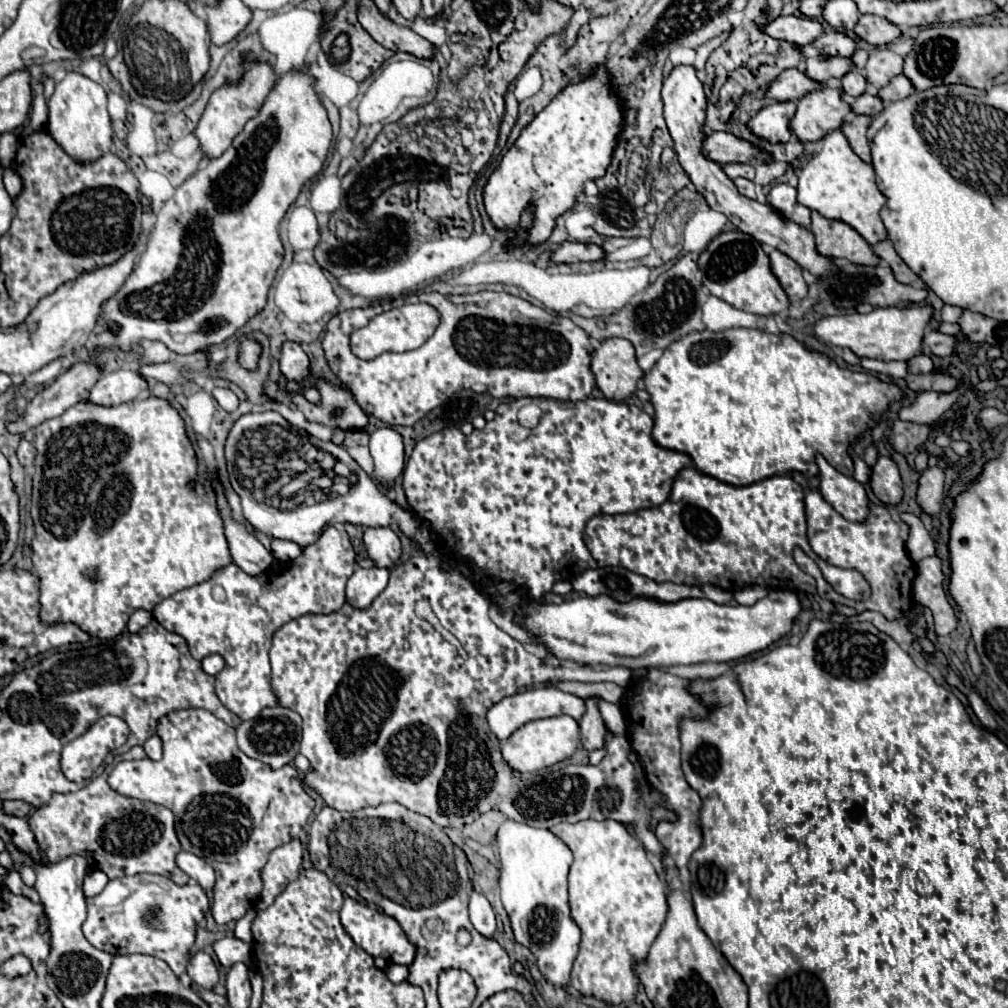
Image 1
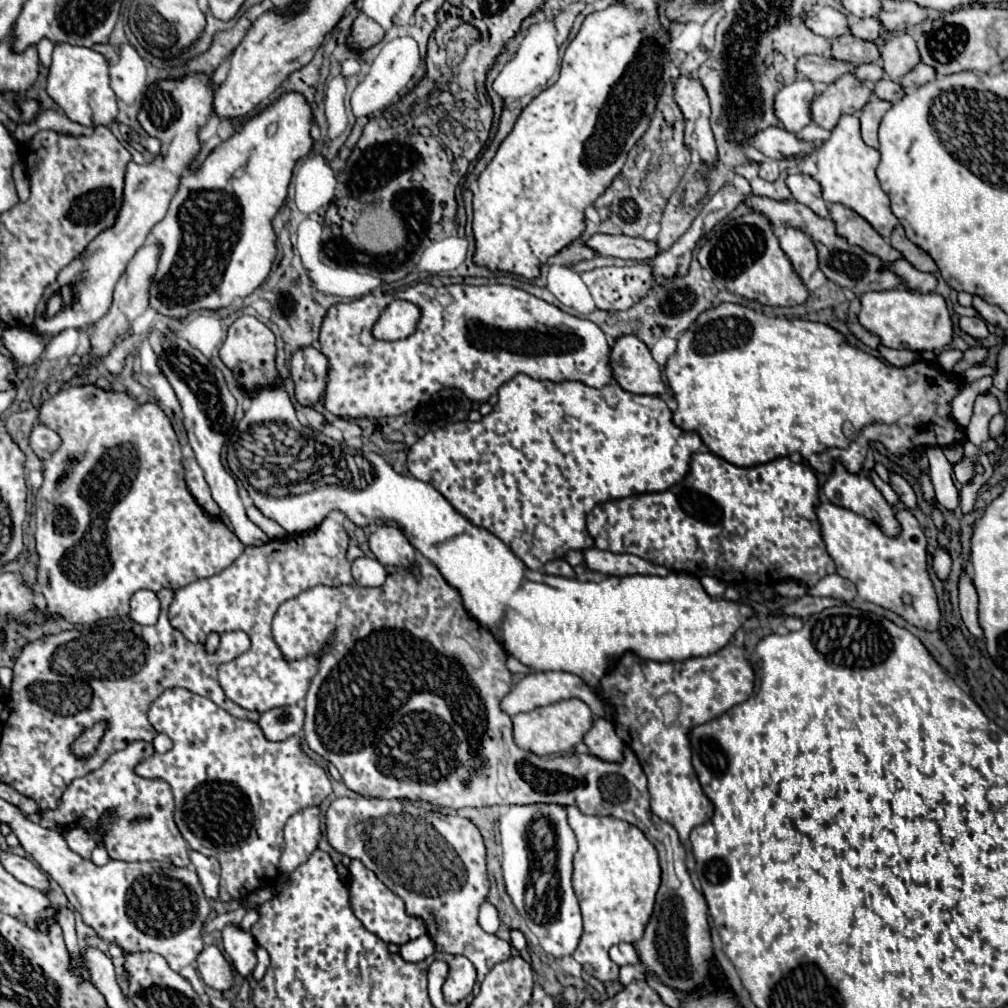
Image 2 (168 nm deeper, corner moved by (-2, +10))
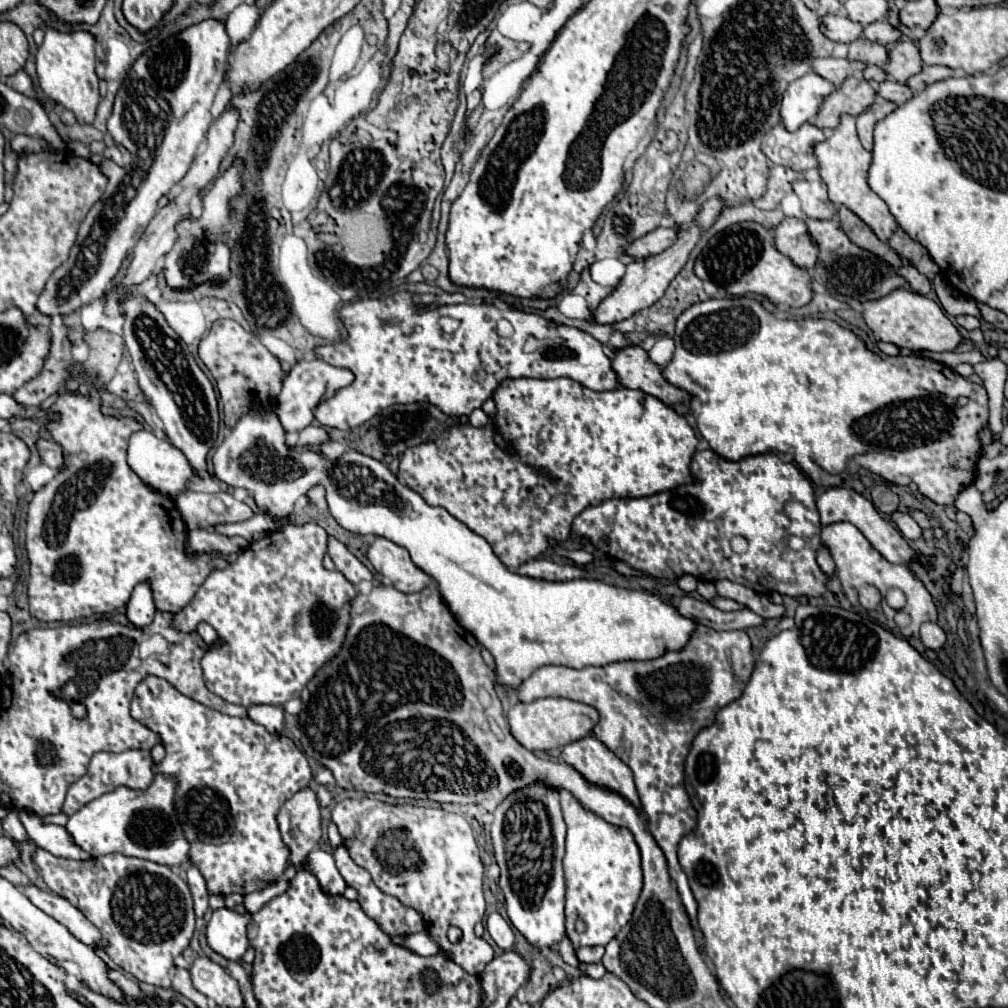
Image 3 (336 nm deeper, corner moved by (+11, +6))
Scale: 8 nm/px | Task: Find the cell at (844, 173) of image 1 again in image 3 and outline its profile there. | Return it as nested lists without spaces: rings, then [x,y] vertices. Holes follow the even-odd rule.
[[[843,115],[839,127],[823,141],[815,147],[815,155],[819,159],[819,173],[821,179],[827,183],[829,187],[829,199],[835,205],[845,205],[847,209],[851,209],[855,215],[859,215],[881,241],[889,241],[891,233],[899,227],[895,217],[891,215],[887,203],[875,195],[871,191],[871,187],[867,185],[867,171],[871,165],[871,153],[863,149],[863,145],[859,143],[857,131],[855,131],[855,117],[851,115]]]

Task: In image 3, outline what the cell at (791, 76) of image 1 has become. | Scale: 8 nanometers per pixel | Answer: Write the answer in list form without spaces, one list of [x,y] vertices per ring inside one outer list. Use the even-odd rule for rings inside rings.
[[[832,55],[829,57],[819,57],[813,63],[813,69],[815,69],[815,73],[823,75],[827,81],[831,81],[837,87],[841,87],[843,81],[851,75],[851,61],[849,59],[835,59]]]

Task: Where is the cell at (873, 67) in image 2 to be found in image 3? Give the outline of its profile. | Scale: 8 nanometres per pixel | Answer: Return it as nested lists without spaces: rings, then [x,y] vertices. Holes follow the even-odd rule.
[[[867,65],[865,71],[863,71],[863,77],[865,77],[867,81],[871,81],[871,83],[881,83],[881,81],[887,79],[887,73],[885,73],[885,69],[881,69],[881,67]]]

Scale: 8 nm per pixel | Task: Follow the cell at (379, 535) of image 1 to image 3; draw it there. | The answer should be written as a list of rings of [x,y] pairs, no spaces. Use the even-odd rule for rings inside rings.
[[[377,537],[371,543],[369,561],[377,573],[387,577],[393,587],[403,593],[417,593],[433,581],[411,561],[407,549],[399,547],[397,543],[385,537]]]

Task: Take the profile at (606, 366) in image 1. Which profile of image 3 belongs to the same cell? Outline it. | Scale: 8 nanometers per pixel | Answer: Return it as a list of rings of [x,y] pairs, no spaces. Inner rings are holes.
[[[639,345],[617,351],[613,357],[613,369],[619,377],[619,383],[627,389],[641,389],[647,395],[659,397],[667,405],[691,401],[691,395],[687,391],[665,381],[663,367],[653,363],[647,351]]]

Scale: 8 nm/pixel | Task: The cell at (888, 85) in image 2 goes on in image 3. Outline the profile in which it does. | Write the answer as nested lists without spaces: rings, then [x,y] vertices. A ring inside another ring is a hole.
[[[887,79],[887,81],[879,83],[877,95],[885,97],[887,101],[893,101],[897,105],[903,105],[905,101],[909,101],[913,97],[913,91],[909,89],[909,85],[903,85],[903,83],[897,83],[893,79]]]

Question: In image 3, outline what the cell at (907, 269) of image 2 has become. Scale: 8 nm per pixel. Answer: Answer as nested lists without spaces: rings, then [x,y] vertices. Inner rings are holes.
[[[905,263],[901,269],[899,269],[899,275],[903,275],[907,279],[907,283],[911,285],[911,289],[919,295],[929,295],[931,293],[931,281],[921,275],[911,263]]]

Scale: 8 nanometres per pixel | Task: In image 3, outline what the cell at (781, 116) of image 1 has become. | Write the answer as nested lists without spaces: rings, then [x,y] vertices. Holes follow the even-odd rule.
[[[807,73],[793,81],[781,101],[781,117],[787,131],[799,129],[803,123],[813,121],[821,103],[837,87],[817,73]]]

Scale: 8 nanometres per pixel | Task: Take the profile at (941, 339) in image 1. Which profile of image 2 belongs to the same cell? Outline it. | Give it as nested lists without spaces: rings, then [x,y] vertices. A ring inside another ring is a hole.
[[[960,317],[960,329],[978,341],[988,337],[988,327],[980,317]]]

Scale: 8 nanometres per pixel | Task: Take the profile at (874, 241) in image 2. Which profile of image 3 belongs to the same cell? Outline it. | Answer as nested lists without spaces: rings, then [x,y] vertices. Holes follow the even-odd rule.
[[[839,207],[839,219],[841,219],[843,231],[847,231],[849,239],[851,239],[855,245],[859,245],[859,247],[875,253],[875,255],[881,257],[883,261],[891,263],[895,269],[899,269],[899,267],[903,265],[901,257],[899,257],[887,243],[883,243],[883,241],[873,233],[873,229],[871,229],[867,223],[863,223],[853,211],[849,211],[847,207]]]

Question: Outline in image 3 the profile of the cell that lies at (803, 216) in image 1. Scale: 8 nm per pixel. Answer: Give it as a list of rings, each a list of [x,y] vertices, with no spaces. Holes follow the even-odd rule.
[[[817,169],[804,173],[804,178],[793,183],[797,197],[803,203],[803,213],[813,219],[833,219],[837,207],[827,197],[827,185],[822,181]]]

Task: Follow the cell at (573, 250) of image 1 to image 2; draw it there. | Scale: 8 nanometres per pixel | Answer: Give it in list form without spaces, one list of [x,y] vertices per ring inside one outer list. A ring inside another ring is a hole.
[[[592,235],[588,239],[588,247],[598,255],[620,257],[620,259],[652,259],[656,255],[656,245],[652,241],[644,241],[638,237],[626,235]]]

